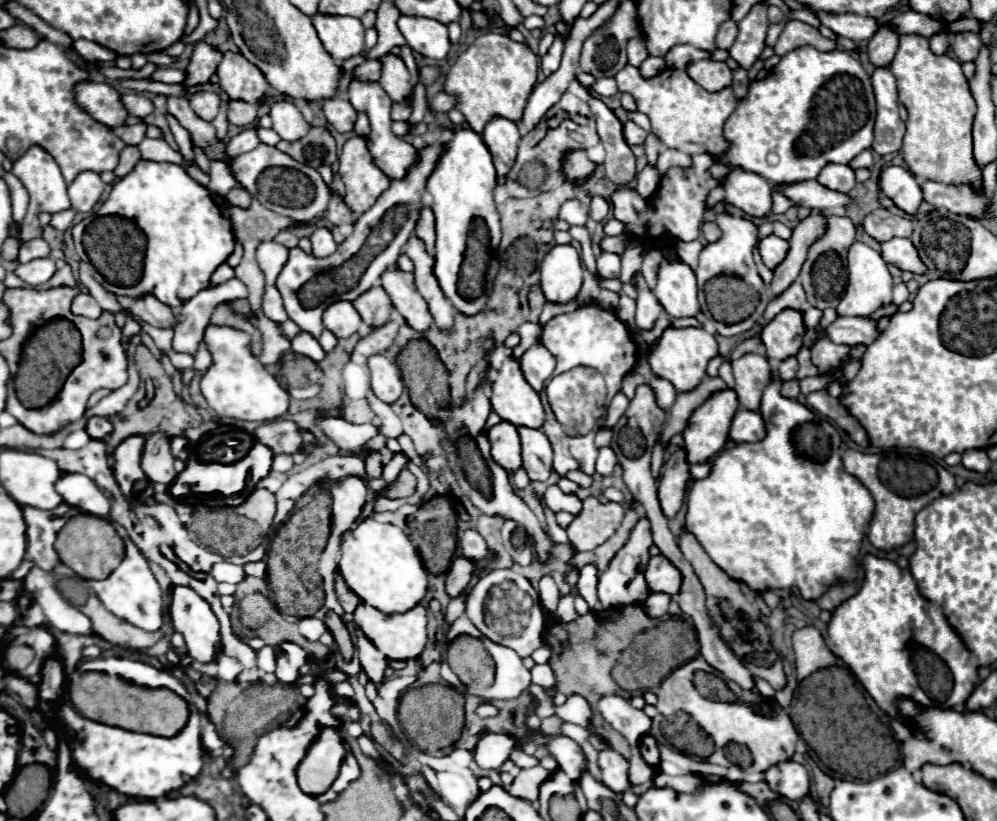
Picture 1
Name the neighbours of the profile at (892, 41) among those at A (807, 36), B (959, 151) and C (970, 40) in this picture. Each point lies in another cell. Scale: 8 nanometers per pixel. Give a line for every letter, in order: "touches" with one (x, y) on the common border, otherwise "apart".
A: apart
B: touches (896, 50)
C: apart

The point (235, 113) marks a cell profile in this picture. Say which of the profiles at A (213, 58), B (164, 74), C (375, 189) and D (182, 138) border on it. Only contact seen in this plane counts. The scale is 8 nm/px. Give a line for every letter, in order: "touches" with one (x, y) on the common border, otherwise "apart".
A: apart
B: apart
C: apart
D: apart

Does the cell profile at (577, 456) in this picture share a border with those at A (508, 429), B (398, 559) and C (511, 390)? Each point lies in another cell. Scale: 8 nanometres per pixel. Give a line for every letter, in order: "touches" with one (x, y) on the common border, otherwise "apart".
A: apart
B: apart
C: touches (543, 420)

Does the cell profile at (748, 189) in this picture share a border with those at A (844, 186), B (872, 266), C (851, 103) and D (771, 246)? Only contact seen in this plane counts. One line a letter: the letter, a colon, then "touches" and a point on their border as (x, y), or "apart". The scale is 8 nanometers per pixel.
A: apart
B: apart
C: touches (756, 173)
D: apart

